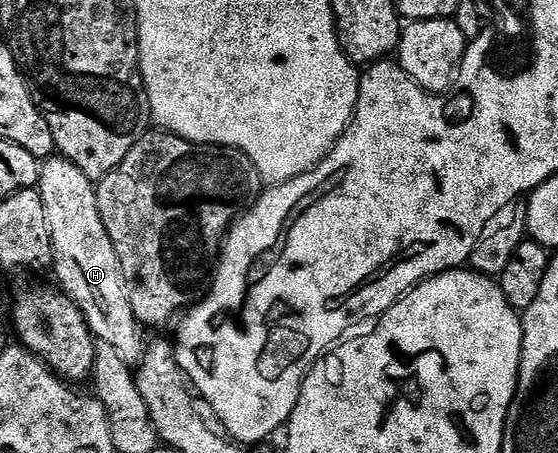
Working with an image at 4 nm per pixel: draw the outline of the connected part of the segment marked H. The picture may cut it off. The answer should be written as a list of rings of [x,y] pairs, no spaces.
[[[53,156],[40,167],[38,189],[50,220],[50,258],[53,263],[56,261],[59,285],[82,310],[93,337],[110,344],[129,365],[139,365],[146,340],[130,304],[126,276],[122,276],[118,252],[114,252],[114,244],[98,212],[98,196],[93,179],[88,178],[86,172],[82,172],[82,168],[75,166],[69,158]]]

